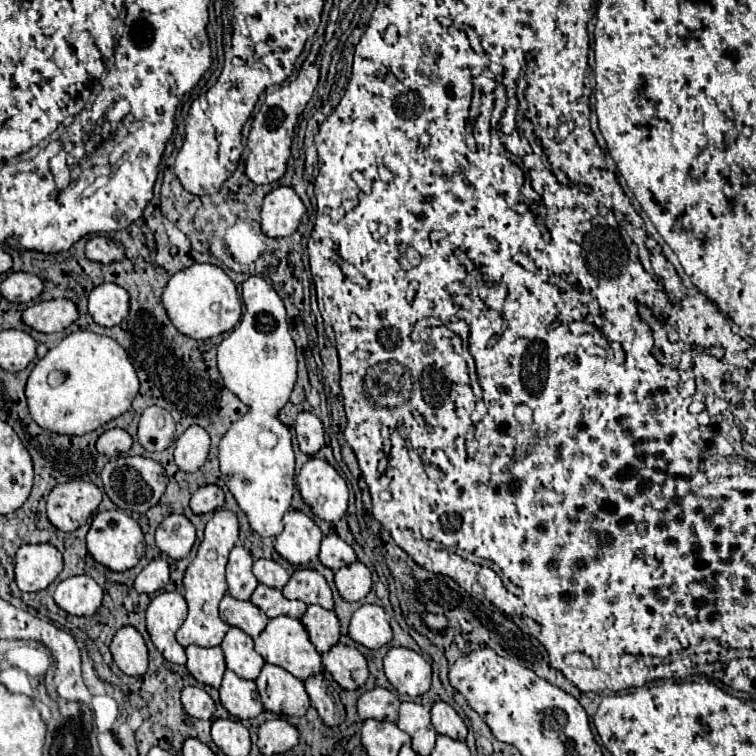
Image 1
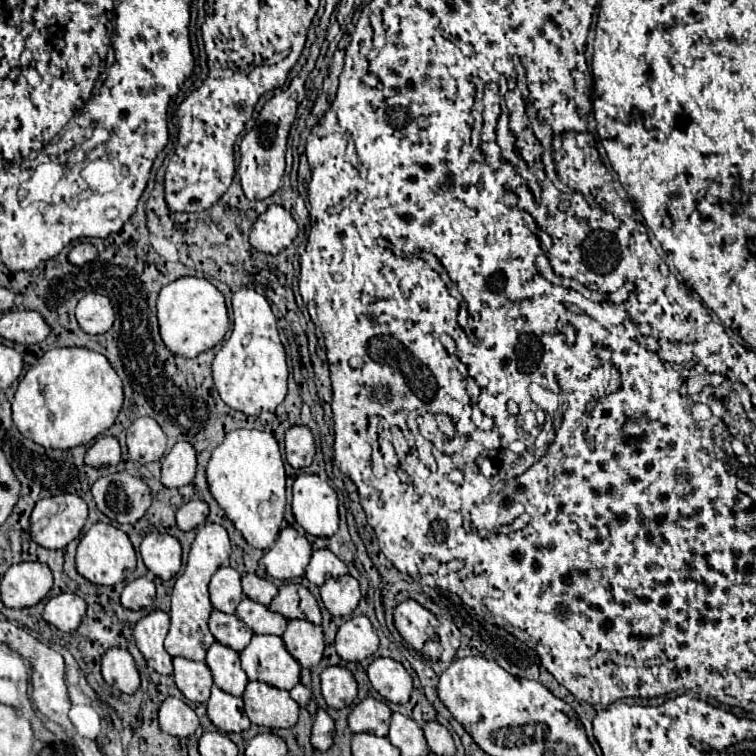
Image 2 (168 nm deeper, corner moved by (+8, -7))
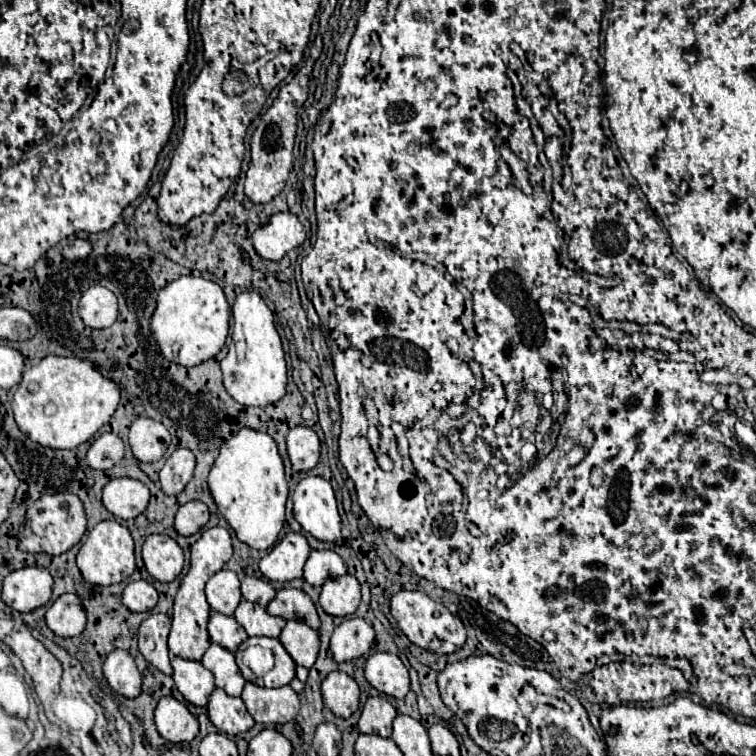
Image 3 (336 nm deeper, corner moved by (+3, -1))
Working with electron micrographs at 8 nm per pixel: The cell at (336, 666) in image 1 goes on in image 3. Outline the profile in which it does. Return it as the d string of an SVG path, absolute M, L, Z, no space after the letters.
M343 671L329 673L321 685L321 693L325 705L333 711L335 717L347 719L359 707L359 687L353 677Z

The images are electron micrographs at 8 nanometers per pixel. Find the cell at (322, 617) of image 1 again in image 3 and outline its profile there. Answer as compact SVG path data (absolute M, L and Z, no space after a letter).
M287 621L279 635L279 641L297 665L309 669L315 663L319 653L319 635L303 621Z

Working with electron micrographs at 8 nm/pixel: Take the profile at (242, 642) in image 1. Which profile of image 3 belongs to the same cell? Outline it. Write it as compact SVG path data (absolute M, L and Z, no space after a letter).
M211 643L211 647L205 651L201 663L213 673L215 687L223 689L229 697L241 697L241 691L245 687L245 679L235 663L235 655L221 645Z

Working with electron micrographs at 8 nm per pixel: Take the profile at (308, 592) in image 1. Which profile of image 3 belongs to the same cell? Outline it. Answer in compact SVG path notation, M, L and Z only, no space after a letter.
M281 589L277 591L275 599L267 605L269 615L277 615L283 619L301 619L305 621L311 629L319 629L321 621L317 615L317 609L313 601L301 591L301 589Z

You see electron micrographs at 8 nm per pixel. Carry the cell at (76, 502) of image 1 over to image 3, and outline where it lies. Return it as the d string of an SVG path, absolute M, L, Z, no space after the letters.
M71 493L43 495L27 509L25 525L19 533L19 549L23 549L25 553L61 555L79 543L85 529L87 529L87 519L85 519L83 503L79 501L77 495Z

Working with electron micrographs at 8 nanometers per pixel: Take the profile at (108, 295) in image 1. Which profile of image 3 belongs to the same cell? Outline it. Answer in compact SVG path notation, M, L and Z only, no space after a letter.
M89 287L79 299L79 315L93 329L111 327L119 315L117 297L107 287Z

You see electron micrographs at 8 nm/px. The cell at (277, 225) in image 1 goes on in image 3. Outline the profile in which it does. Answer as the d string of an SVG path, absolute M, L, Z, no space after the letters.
M275 213L253 233L253 247L261 259L281 261L287 251L305 241L305 229L293 213Z

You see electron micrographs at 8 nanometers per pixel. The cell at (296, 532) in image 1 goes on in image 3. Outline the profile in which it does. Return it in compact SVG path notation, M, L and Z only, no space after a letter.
M287 533L261 561L259 561L259 569L261 573L269 579L269 581L279 581L279 583L285 583L285 581L293 581L297 577L303 575L303 565L309 557L309 543L307 539L301 535L301 533Z

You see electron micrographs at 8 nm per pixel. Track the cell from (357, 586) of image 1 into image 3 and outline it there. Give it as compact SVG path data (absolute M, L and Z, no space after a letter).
M353 575L335 577L325 581L319 595L319 605L327 615L347 617L353 615L361 601L361 587Z

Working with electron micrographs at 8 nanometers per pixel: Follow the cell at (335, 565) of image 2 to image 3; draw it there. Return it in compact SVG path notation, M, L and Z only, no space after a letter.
M311 551L303 569L303 579L313 587L321 587L327 579L341 577L345 573L347 567L335 551Z

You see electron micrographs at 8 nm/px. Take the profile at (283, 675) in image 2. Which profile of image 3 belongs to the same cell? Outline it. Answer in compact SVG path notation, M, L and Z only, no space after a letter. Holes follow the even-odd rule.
M249 637L247 641L243 641L241 645L239 645L239 651L235 653L235 659L237 659L237 665L239 665L239 669L241 669L241 675L247 679L247 681L251 681L251 683L255 683L255 685L265 685L265 687L283 687L283 685L289 685L289 681L295 677L295 663L293 663L293 659L289 657L289 653L285 651L285 647L277 641L277 639L271 639L271 637ZM251 645L261 645L261 647L271 647L271 651L273 651L273 657L275 657L275 667L269 671L269 673L265 673L265 675L255 675L243 661L241 661L241 657L243 657L243 651L247 649L247 647L251 647Z

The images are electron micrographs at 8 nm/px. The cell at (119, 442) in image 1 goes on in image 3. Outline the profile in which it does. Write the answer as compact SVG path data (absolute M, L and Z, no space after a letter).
M103 433L89 447L87 465L97 471L107 471L123 461L123 453L125 453L125 447L121 437L115 433Z

